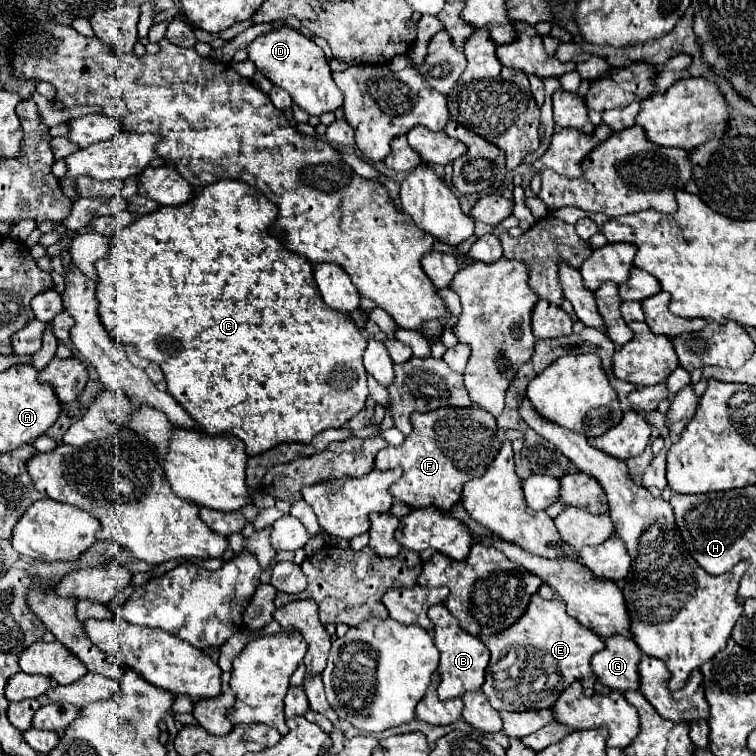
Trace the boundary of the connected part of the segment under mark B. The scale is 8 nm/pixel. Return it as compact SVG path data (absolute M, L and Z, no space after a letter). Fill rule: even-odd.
M432 605L432 609L428 609L428 617L434 623L434 643L440 651L438 673L440 673L442 681L438 685L438 697L442 701L446 701L446 699L462 697L464 693L480 691L482 683L484 683L486 665L490 661L488 647L478 637L464 633L464 629L460 629L456 617L452 617L448 613L448 609L444 609L444 605Z

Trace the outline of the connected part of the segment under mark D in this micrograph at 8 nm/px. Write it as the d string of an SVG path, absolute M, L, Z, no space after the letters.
M282 25L280 29L256 37L248 45L248 55L256 69L260 69L274 85L286 89L292 101L306 113L318 117L326 111L336 111L342 105L342 93L332 81L332 71L324 57L324 51L294 27Z

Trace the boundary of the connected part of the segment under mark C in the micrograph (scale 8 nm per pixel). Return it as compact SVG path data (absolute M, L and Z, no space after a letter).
M222 179L212 185L202 187L202 191L194 193L190 201L174 207L158 207L154 213L138 217L124 229L116 233L112 239L112 247L104 259L96 261L98 285L98 313L106 331L120 343L134 345L140 357L146 357L160 365L164 371L168 393L190 413L190 417L208 433L232 433L246 445L246 455L260 455L280 443L296 441L310 443L314 435L330 427L342 427L348 419L352 419L360 409L364 409L368 399L366 385L366 369L362 365L362 353L366 349L366 341L360 335L356 323L350 317L340 313L332 313L320 297L320 291L314 283L314 271L304 257L296 257L296 253L284 249L284 243L276 245L276 237L268 233L268 221L276 217L276 205L268 201L262 193L256 193L250 185L236 179Z

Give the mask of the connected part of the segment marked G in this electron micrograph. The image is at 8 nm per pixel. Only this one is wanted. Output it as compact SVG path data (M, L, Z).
M610 635L604 641L604 649L592 657L594 675L610 689L638 691L638 663L640 647L622 635Z

